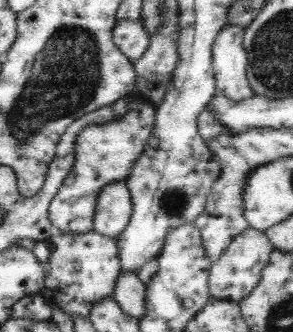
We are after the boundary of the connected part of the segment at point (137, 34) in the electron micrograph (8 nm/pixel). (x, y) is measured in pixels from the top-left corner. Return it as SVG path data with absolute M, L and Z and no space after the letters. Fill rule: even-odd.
M118 21L113 29L113 42L130 63L138 61L149 46L148 32L139 21Z

